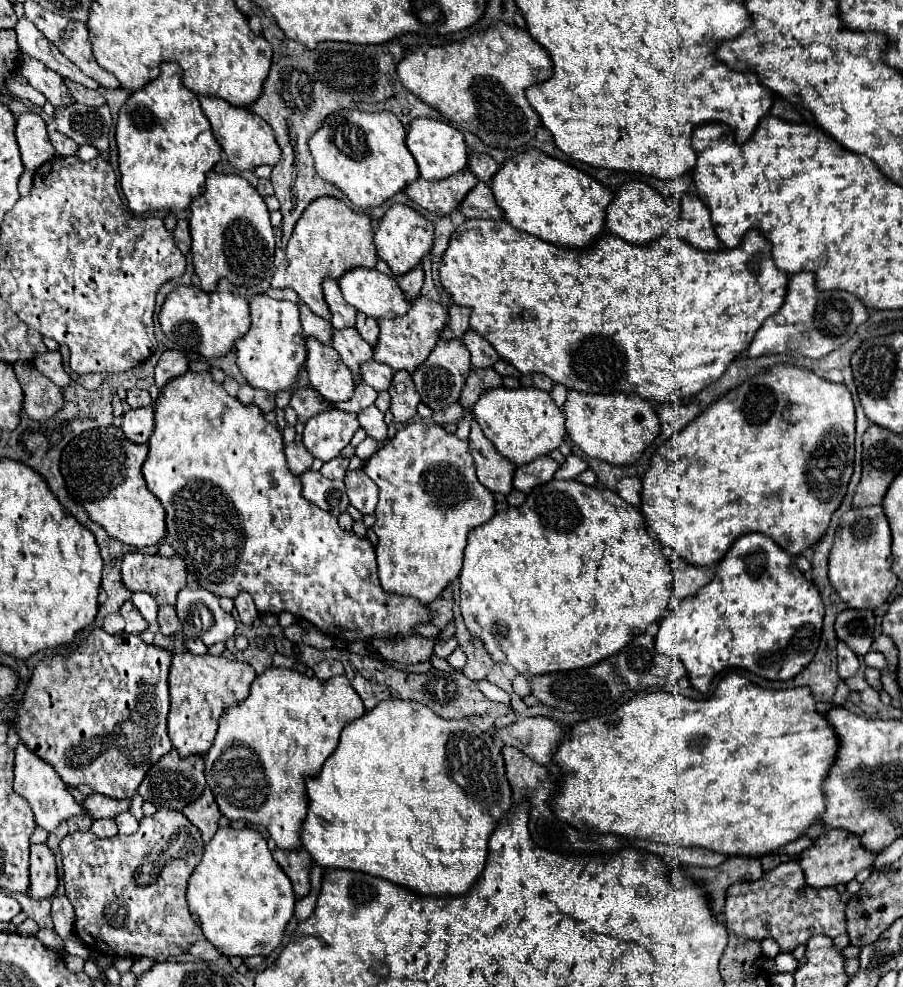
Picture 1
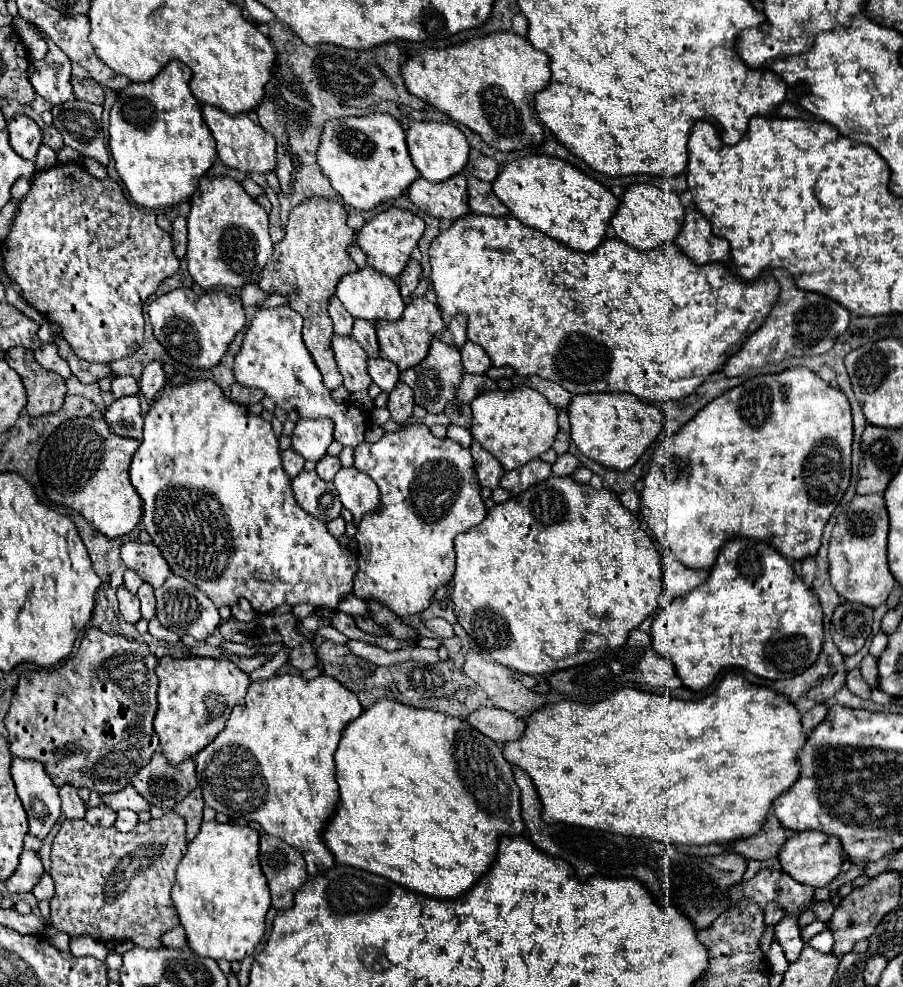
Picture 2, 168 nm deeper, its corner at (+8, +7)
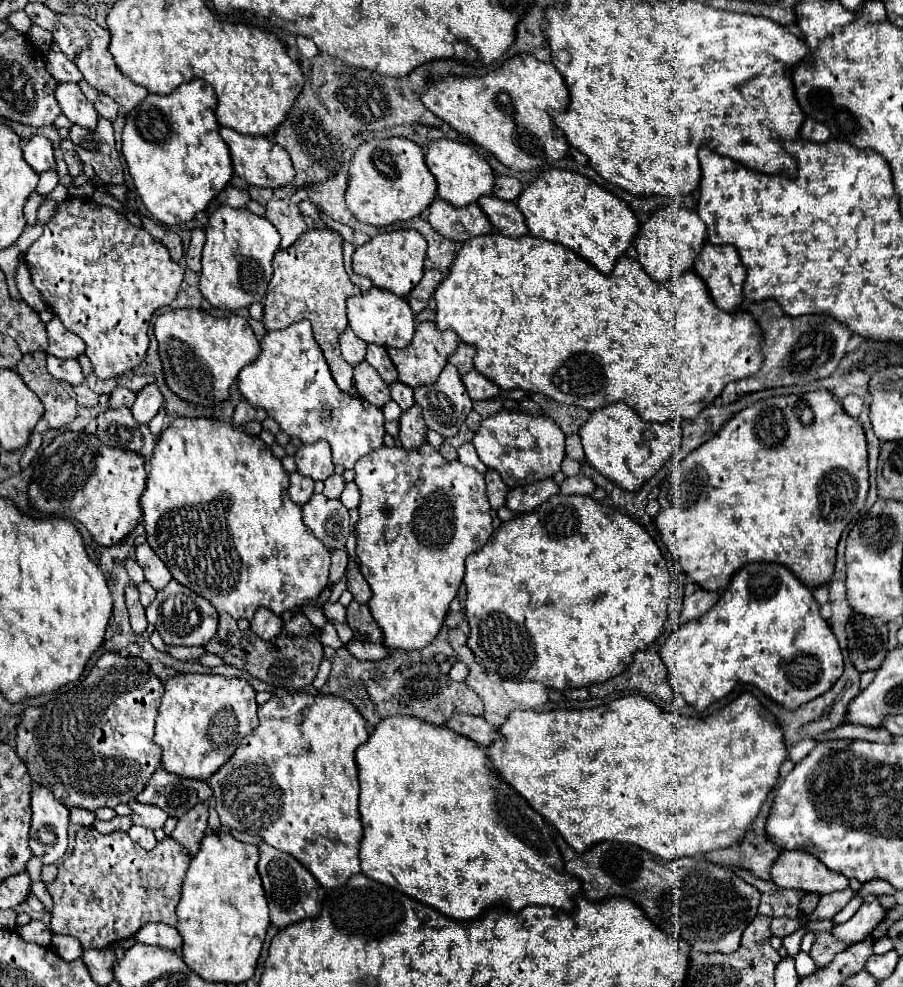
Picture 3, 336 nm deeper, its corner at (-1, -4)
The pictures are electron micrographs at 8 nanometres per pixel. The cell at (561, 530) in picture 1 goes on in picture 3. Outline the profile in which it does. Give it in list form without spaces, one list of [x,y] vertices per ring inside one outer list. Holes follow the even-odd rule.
[[[554,495],[552,499],[542,503],[536,511],[514,515],[514,519],[502,523],[502,527],[492,533],[490,541],[480,551],[472,553],[466,559],[464,583],[468,587],[464,609],[470,623],[470,635],[466,639],[466,645],[482,661],[486,671],[498,675],[504,681],[540,681],[550,689],[590,687],[594,683],[602,683],[608,681],[610,677],[620,675],[620,671],[626,671],[628,665],[632,663],[632,655],[636,651],[646,649],[662,635],[664,623],[668,619],[668,603],[672,597],[670,573],[666,561],[654,539],[648,535],[648,531],[640,527],[632,517],[622,515],[614,507],[594,501],[588,495]]]

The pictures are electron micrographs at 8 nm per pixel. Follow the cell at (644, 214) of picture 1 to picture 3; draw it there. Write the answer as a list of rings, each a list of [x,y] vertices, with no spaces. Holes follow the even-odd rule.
[[[658,209],[650,215],[646,223],[642,223],[636,239],[636,259],[644,267],[644,271],[654,281],[668,281],[676,279],[680,273],[690,271],[694,267],[696,255],[700,255],[702,247],[706,243],[706,227],[704,221],[698,219],[696,211],[690,209]]]

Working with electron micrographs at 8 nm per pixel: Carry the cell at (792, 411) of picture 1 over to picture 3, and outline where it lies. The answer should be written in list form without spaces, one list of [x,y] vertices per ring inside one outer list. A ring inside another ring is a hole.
[[[818,389],[818,391],[806,393],[804,397],[800,397],[800,395],[770,397],[770,399],[762,399],[758,403],[754,403],[752,407],[736,413],[710,441],[706,441],[696,451],[692,451],[686,459],[680,461],[680,465],[662,483],[660,497],[658,497],[660,513],[656,517],[656,525],[658,525],[663,544],[682,565],[688,579],[692,579],[696,585],[704,587],[706,591],[722,593],[728,587],[732,575],[740,567],[744,567],[748,563],[756,563],[756,561],[780,563],[780,565],[788,567],[806,587],[820,587],[820,585],[828,583],[828,579],[832,579],[832,571],[834,571],[834,563],[836,563],[836,547],[838,547],[840,535],[846,529],[846,525],[864,507],[868,487],[870,487],[870,483],[868,483],[868,451],[866,451],[864,429],[858,419],[846,415],[846,411],[842,409],[842,403],[836,401],[830,391]]]

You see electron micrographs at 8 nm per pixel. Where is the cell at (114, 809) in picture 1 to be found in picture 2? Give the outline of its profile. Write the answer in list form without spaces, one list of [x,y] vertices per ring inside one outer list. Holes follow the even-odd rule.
[[[127,786],[123,788],[121,792],[113,792],[113,794],[101,794],[101,800],[105,806],[113,808],[115,812],[117,810],[123,810],[123,808],[129,808],[133,812],[141,812],[141,810],[149,810],[149,802],[133,788],[133,786]]]

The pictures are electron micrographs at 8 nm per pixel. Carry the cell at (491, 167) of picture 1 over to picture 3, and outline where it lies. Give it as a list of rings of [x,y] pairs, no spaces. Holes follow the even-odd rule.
[[[496,177],[494,183],[494,197],[506,199],[506,201],[516,201],[522,193],[522,183],[514,177]]]

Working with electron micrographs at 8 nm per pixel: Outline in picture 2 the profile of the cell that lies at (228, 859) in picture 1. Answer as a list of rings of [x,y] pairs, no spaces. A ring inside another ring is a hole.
[[[217,820],[203,822],[201,832],[189,842],[187,854],[177,866],[177,880],[171,890],[171,898],[179,912],[181,924],[187,932],[191,950],[205,958],[243,960],[249,956],[265,934],[265,916],[271,908],[271,894],[263,870],[259,868],[259,834],[249,826],[221,824]]]

